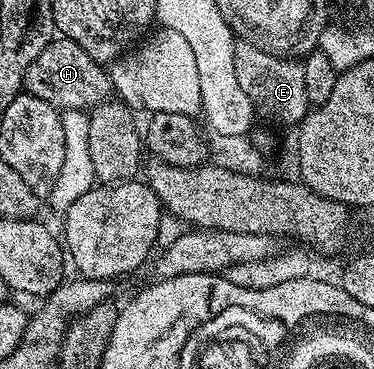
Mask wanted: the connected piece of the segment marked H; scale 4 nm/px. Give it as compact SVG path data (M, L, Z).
M53 37L50 45L46 45L46 49L42 49L34 61L30 61L30 69L26 69L24 78L24 91L61 112L88 113L99 103L109 102L114 90L109 72L101 64L95 63L73 39Z

